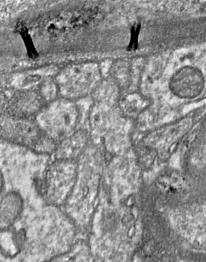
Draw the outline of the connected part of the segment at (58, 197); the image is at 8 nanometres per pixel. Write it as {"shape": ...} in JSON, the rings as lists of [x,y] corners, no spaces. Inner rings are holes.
{"shape":[[[54,160],[45,175],[45,199],[52,205],[63,207],[77,178],[75,160]]]}

